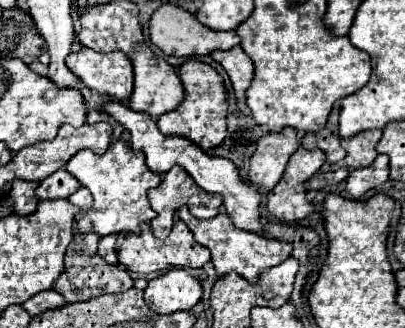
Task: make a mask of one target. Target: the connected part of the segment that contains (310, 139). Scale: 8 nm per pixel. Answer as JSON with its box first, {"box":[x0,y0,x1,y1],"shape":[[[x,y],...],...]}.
{"box":[301,109,345,163],"shape":[[[337,109],[331,113],[329,123],[325,129],[317,131],[317,133],[307,133],[301,139],[301,145],[305,149],[315,149],[319,147],[321,151],[327,153],[327,161],[329,163],[337,163],[345,157],[345,149],[341,147],[341,137],[337,133]]]}

